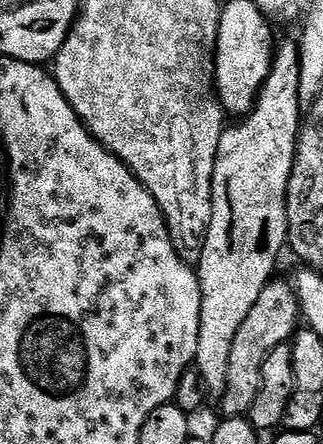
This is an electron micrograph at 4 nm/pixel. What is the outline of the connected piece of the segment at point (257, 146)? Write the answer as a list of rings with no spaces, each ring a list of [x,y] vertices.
[[[279,41],[274,52],[274,62],[270,65],[264,84],[258,93],[258,99],[254,102],[254,107],[246,113],[245,116],[239,117],[235,126],[227,125],[223,129],[220,136],[220,144],[216,148],[216,164],[212,172],[212,220],[208,224],[208,232],[206,239],[202,245],[202,255],[196,263],[198,272],[198,283],[200,284],[200,296],[202,303],[200,304],[200,340],[196,348],[196,356],[194,357],[194,366],[200,372],[200,376],[206,385],[206,393],[210,396],[221,395],[226,388],[226,380],[228,378],[228,356],[232,354],[232,340],[236,340],[236,332],[240,328],[240,324],[244,324],[244,316],[248,316],[248,312],[252,312],[252,304],[256,304],[260,292],[264,292],[264,288],[275,277],[274,269],[278,266],[278,257],[285,251],[288,246],[286,237],[286,229],[288,228],[288,220],[286,219],[286,189],[288,188],[288,180],[292,176],[292,168],[294,167],[294,157],[296,156],[296,148],[298,147],[298,132],[304,117],[304,103],[298,99],[300,92],[300,56],[297,41],[290,42]]]

